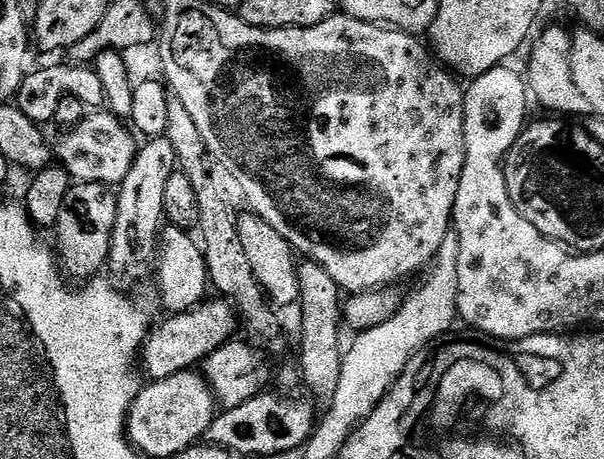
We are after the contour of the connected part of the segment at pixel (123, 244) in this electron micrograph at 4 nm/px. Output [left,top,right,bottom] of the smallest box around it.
[109,135,177,280]

